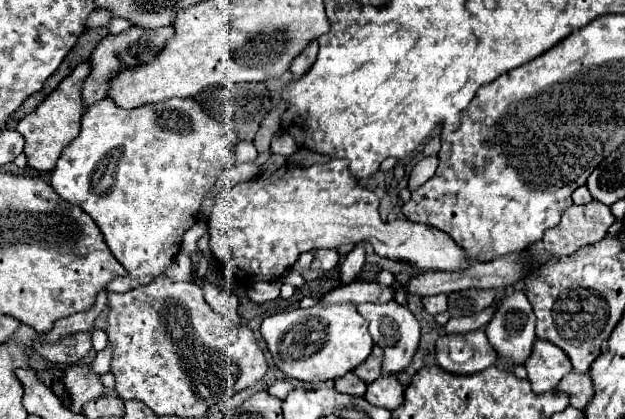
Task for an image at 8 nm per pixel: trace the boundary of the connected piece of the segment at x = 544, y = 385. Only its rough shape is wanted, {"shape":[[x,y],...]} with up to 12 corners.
{"shape":[[535,341],[525,369],[535,393],[553,391],[573,371],[549,341]]}

